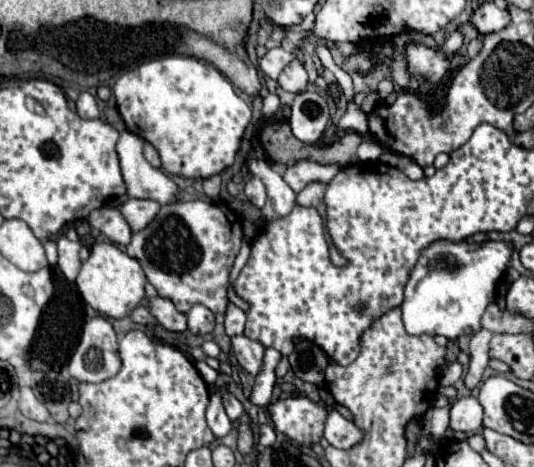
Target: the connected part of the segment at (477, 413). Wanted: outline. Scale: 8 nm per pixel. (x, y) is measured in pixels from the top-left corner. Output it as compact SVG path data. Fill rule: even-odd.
M473 395L459 397L451 405L449 429L473 435L473 433L481 431L481 427L483 427L481 423L483 423L483 407L481 407L481 403Z

